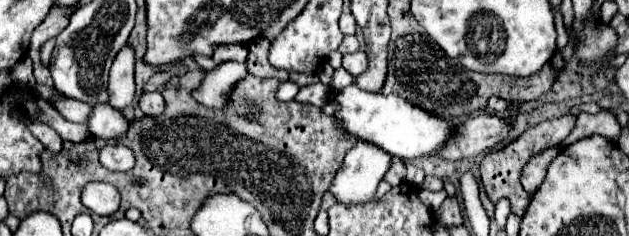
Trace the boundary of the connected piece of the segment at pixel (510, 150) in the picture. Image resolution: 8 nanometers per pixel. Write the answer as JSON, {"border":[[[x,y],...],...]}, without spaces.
{"border":[[[558,117],[558,119],[552,119],[552,121],[544,121],[544,123],[540,123],[540,125],[532,127],[532,129],[526,129],[516,141],[508,143],[506,147],[502,147],[498,151],[492,151],[492,153],[486,153],[484,161],[480,163],[480,173],[482,173],[482,183],[484,183],[484,189],[486,189],[488,197],[494,203],[498,199],[502,199],[502,197],[508,197],[512,213],[524,215],[524,211],[526,211],[526,207],[530,203],[530,195],[524,191],[524,187],[520,183],[522,167],[528,163],[528,159],[532,155],[538,155],[548,147],[560,145],[568,137],[568,133],[572,131],[574,121],[576,121],[574,117]]]}

